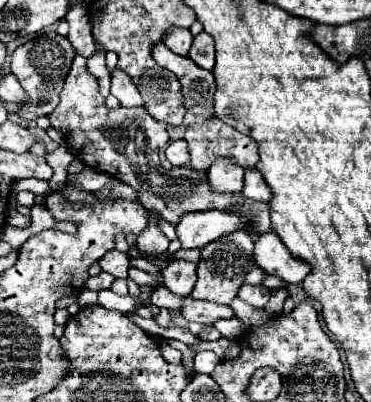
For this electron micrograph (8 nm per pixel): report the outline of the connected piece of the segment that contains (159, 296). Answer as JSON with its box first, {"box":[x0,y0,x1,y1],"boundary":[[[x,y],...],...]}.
{"box":[149,286,183,312],"boundary":[[[165,286],[155,288],[153,294],[151,294],[151,298],[149,298],[149,304],[157,306],[157,308],[167,308],[167,310],[171,310],[171,312],[179,312],[179,304],[181,304],[181,302],[183,302],[183,298],[171,294]]]}

